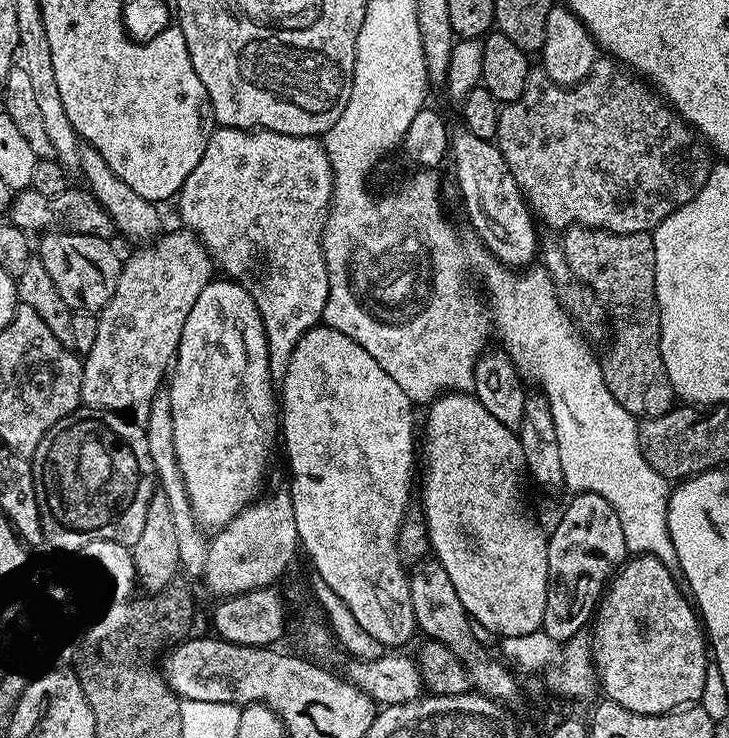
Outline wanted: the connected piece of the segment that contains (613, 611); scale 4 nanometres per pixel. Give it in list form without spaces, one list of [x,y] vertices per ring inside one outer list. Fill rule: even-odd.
[[[633,555],[608,582],[594,613],[594,663],[603,695],[631,712],[657,716],[695,705],[704,696],[710,672],[710,648],[693,601],[667,568],[653,556]]]

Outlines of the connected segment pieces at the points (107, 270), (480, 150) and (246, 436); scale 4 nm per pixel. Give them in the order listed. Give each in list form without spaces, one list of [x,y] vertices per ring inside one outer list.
[[[63,230],[45,231],[39,240],[38,259],[46,266],[54,286],[58,286],[58,294],[62,294],[66,306],[78,312],[99,313],[106,302],[110,302],[120,277],[122,256],[112,249],[113,241],[103,236]]]
[[[457,126],[450,132],[450,160],[456,163],[456,184],[460,187],[464,212],[472,223],[471,231],[476,239],[493,258],[513,270],[531,265],[535,261],[532,259],[538,256],[537,225],[500,149],[493,141],[478,138],[478,134],[470,134],[468,128]]]
[[[216,278],[206,286],[206,290],[202,290],[202,294],[198,294],[198,302],[194,302],[194,306],[186,318],[186,326],[182,326],[182,338],[176,348],[176,359],[170,372],[170,380],[171,376],[172,385],[169,388],[167,385],[166,395],[170,398],[170,414],[174,418],[174,446],[177,451],[178,464],[185,478],[185,488],[192,501],[193,514],[205,529],[219,530],[227,526],[243,508],[248,507],[261,495],[260,487],[264,484],[264,475],[268,472],[272,451],[278,448],[278,433],[281,431],[281,417],[278,415],[278,392],[275,387],[272,389],[274,377],[270,370],[266,330],[262,326],[258,306],[254,306],[254,298],[250,298],[250,294],[241,284],[227,278]]]

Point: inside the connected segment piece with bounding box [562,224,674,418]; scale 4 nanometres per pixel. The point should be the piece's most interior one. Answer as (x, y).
(618, 268)

